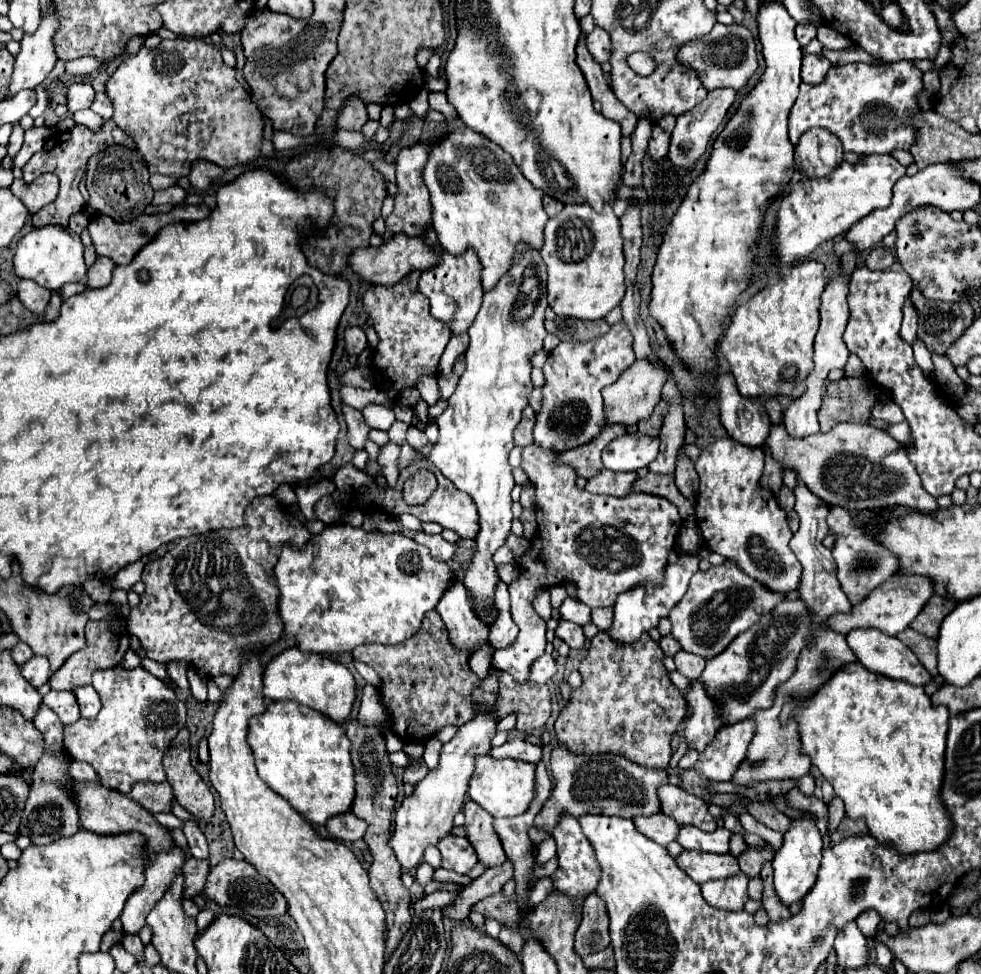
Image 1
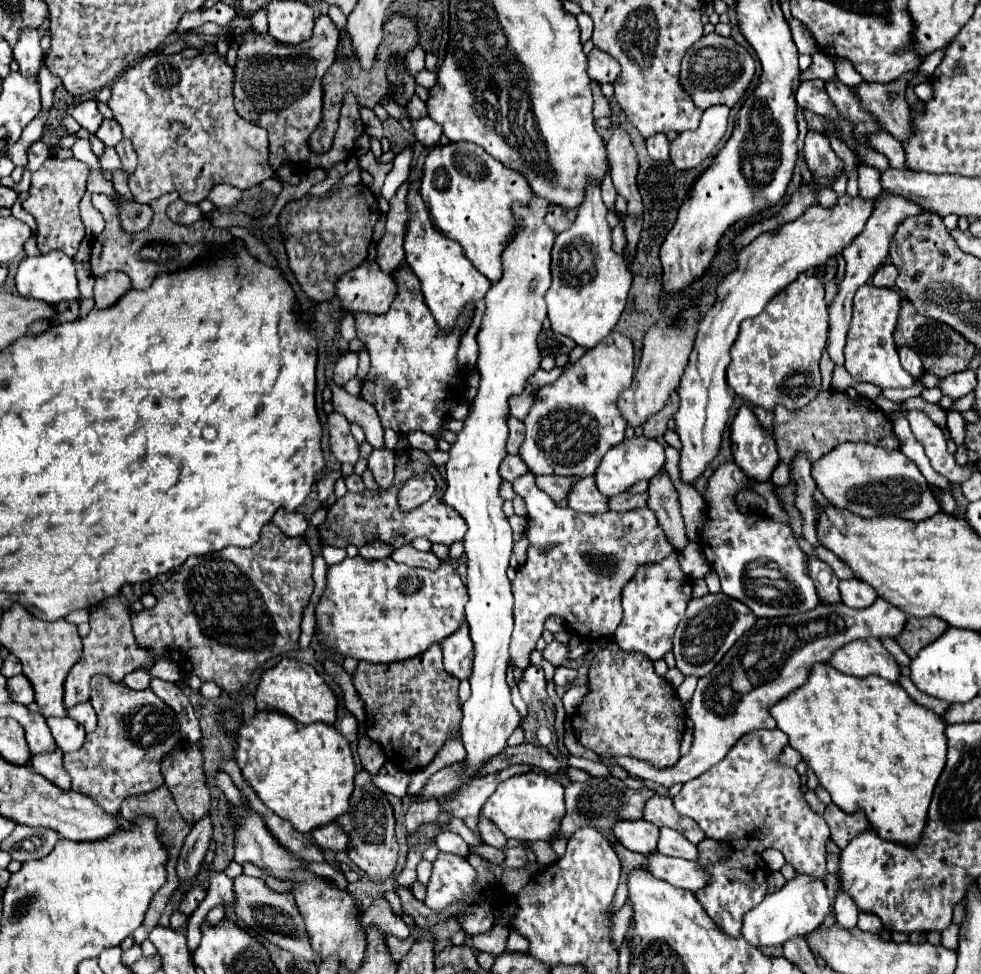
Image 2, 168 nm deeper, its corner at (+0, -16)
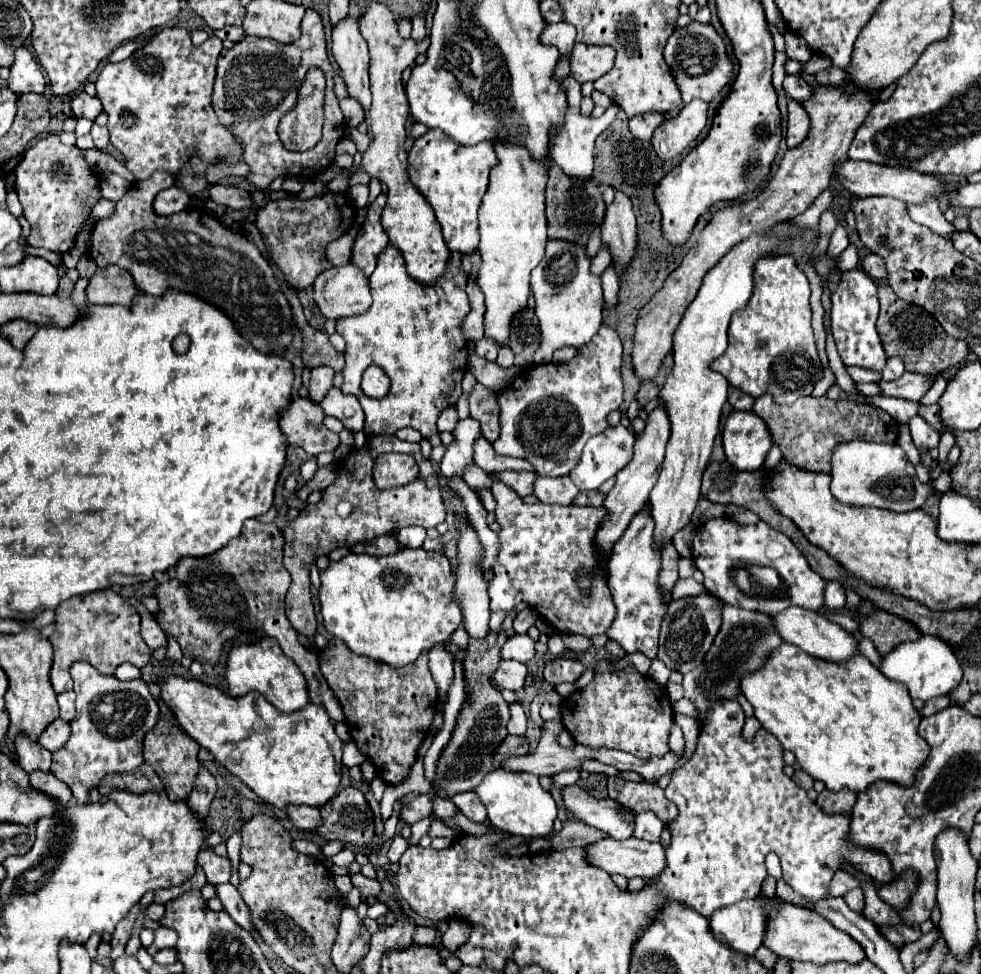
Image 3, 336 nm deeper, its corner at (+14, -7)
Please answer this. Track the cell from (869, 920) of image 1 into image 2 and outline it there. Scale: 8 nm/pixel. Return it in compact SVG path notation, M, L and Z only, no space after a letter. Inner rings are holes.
M859 912L859 922L857 922L857 926L859 926L861 930L873 932L873 934L877 934L877 932L883 928L879 916L871 916L871 914L867 914L867 912Z

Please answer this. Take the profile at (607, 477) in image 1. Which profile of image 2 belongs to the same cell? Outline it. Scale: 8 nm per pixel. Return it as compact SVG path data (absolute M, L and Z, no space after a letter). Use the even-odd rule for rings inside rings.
M593 476L589 478L581 478L573 484L569 496L567 496L569 508L579 510L579 512L587 512L587 514L599 514L599 512L607 512L607 496L603 496L593 482Z

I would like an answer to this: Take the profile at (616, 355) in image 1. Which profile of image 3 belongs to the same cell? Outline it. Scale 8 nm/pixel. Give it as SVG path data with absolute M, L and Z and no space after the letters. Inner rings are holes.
M601 325L597 335L585 343L577 355L567 363L547 363L525 369L505 391L499 393L501 407L501 435L493 443L495 451L509 457L519 457L529 461L537 475L541 477L563 477L569 475L581 459L583 447L589 437L599 435L609 427L607 415L621 407L623 403L623 383L621 383L621 339L617 331Z

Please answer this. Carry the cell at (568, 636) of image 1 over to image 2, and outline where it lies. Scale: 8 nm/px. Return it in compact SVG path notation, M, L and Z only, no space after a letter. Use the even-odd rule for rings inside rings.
M551 642L551 644L547 644L545 648L543 648L543 658L547 660L547 662L551 662L555 668L557 666L563 666L565 662L567 662L567 652L569 652L569 648L567 648L567 644L561 644L561 642Z

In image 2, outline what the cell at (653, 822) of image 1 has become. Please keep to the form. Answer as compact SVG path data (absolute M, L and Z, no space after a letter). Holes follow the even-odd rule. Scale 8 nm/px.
M623 820L623 824L615 824L615 838L633 852L655 852L659 840L659 828L647 820Z

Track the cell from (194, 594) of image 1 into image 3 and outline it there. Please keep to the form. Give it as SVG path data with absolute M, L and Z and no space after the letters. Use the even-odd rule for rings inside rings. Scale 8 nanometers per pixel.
M249 519L243 527L243 535L219 551L205 557L181 557L175 567L175 577L159 583L155 589L159 601L155 621L167 635L177 639L185 657L205 659L209 663L219 661L223 645L229 639L241 635L277 639L285 655L303 671L311 703L323 705L333 721L345 721L337 697L319 671L317 655L309 653L297 641L297 631L285 615L285 593L291 585L291 575L283 567L283 547L285 537L275 523L267 525Z

